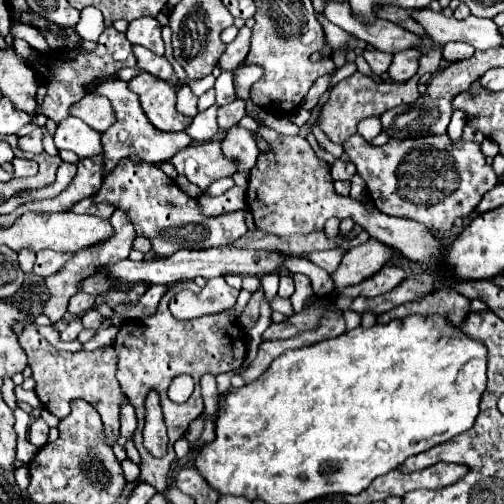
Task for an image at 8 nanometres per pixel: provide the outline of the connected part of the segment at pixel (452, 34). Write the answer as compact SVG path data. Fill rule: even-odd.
M422 8L412 14L424 28L426 34L432 38L434 44L446 44L446 42L466 42L472 44L476 50L490 50L500 46L500 30L490 18L478 18L468 16L466 20L446 18L442 14L432 12L430 8Z

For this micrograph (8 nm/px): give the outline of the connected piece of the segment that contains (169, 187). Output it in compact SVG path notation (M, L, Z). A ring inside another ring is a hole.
M128 158L120 160L120 164L104 178L102 188L90 196L94 202L110 202L112 206L116 206L118 210L124 210L128 214L128 220L134 224L136 236L146 236L152 244L152 252L156 256L172 256L174 252L188 248L188 250L204 250L204 248L216 248L216 246L224 246L230 244L234 240L238 240L242 234L248 232L246 228L246 210L240 212L232 212L232 214L224 214L224 216L216 216L216 218L206 218L200 214L200 210L196 208L196 198L190 198L188 194L184 194L174 180L170 180L160 166L156 164L132 164ZM168 202L174 204L174 208L168 208Z

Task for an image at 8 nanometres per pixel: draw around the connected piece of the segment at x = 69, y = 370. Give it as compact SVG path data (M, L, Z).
M26 326L24 332L18 336L18 340L28 356L28 366L32 368L34 380L36 380L36 394L40 402L44 404L44 408L48 408L56 418L62 420L64 416L68 416L70 400L74 398L86 400L100 412L104 430L108 432L108 440L110 444L114 444L114 440L118 438L118 428L120 428L118 410L120 410L120 402L124 396L116 380L116 362L118 362L116 352L114 350L62 352L50 346L46 338L38 334L36 326Z

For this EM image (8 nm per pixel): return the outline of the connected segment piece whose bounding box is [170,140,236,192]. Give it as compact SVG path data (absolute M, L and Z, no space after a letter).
M218 140L196 142L188 148L180 150L172 156L170 164L178 174L186 176L192 184L196 184L202 192L218 178L232 176L236 172L236 164L224 158Z

